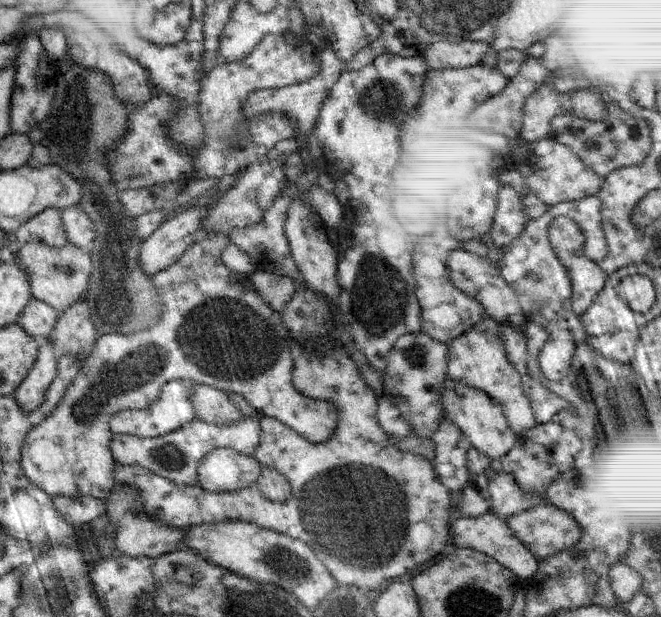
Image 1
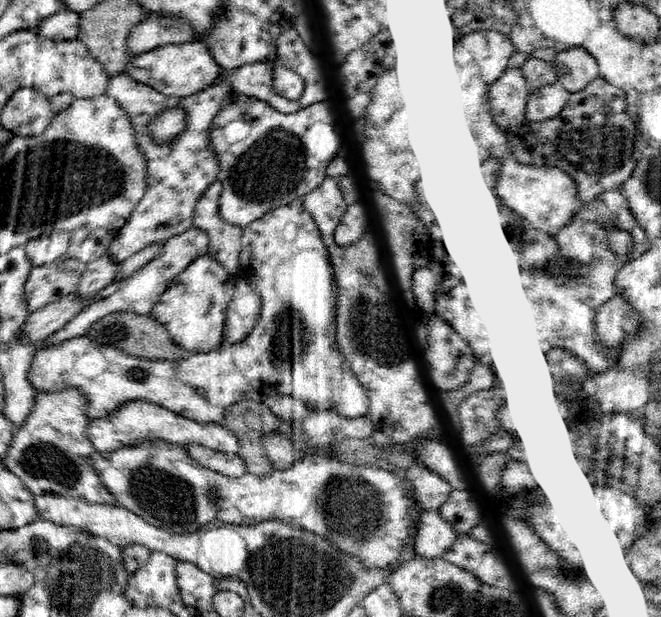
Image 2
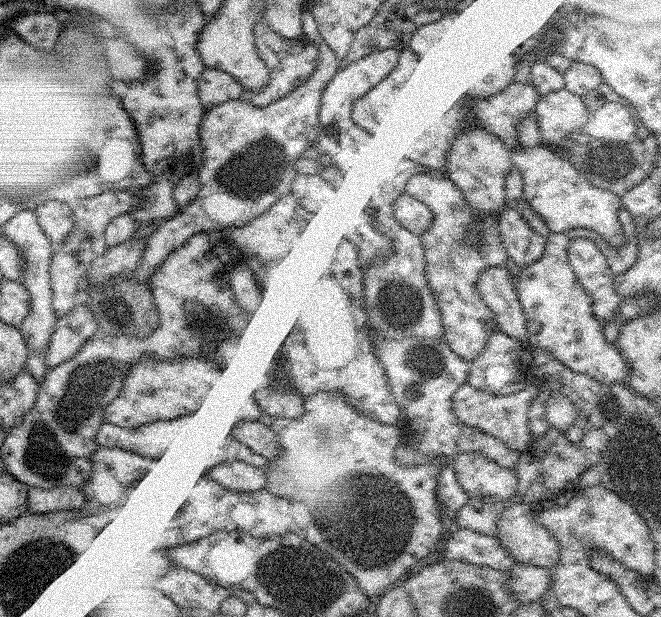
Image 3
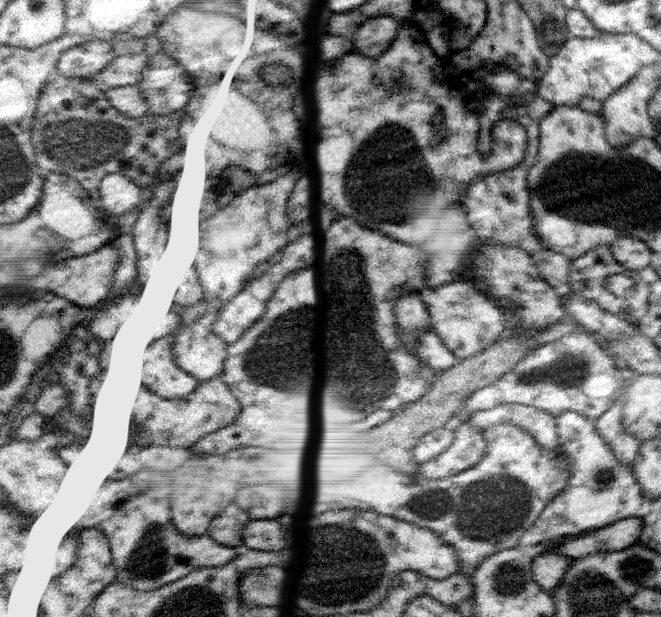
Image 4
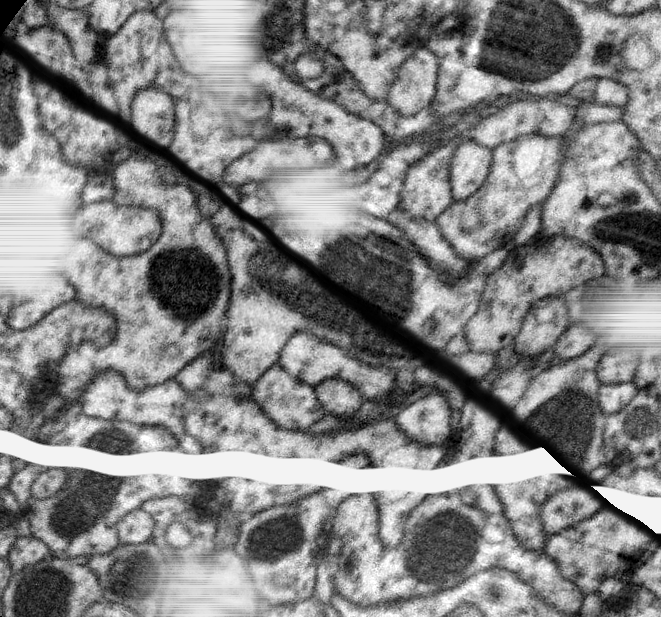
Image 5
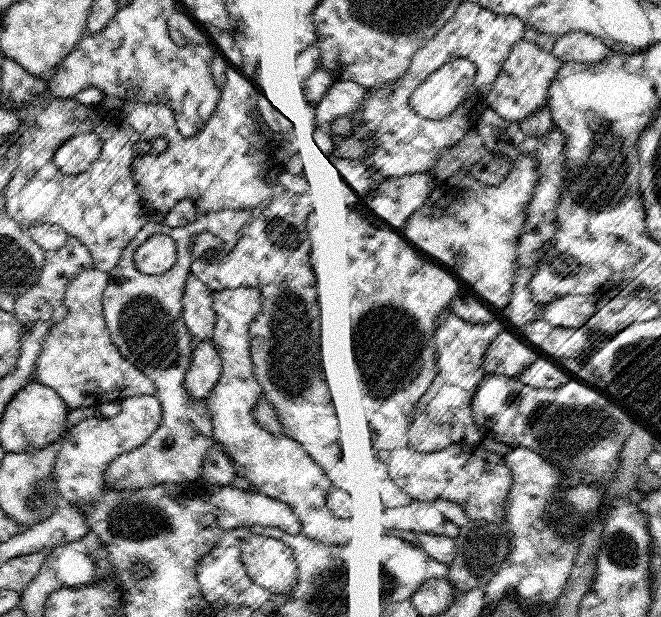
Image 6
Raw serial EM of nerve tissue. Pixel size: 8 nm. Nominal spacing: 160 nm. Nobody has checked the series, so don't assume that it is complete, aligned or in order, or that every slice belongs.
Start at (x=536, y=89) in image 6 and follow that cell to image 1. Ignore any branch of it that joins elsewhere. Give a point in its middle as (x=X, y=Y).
(x=450, y=95)

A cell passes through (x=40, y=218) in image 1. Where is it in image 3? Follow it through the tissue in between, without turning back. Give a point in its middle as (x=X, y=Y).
(x=23, y=229)

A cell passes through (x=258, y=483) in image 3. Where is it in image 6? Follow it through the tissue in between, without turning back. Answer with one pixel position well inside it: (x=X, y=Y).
(x=144, y=314)

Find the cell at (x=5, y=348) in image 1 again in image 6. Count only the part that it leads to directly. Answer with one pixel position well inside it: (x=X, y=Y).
(x=35, y=418)

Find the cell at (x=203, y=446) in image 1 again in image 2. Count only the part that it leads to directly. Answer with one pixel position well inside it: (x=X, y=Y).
(x=144, y=419)

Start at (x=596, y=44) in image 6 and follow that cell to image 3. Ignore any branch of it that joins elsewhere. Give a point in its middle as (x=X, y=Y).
(x=581, y=79)

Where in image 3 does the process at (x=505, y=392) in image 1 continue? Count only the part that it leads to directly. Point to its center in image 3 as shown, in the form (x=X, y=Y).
(x=507, y=367)

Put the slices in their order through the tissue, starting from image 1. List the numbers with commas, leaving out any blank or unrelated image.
1, 3, 2, 4, 5, 6

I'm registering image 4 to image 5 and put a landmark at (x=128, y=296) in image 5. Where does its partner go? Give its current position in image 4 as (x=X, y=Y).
(x=419, y=120)

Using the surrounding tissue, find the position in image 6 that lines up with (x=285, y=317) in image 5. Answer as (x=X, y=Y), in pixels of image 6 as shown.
(x=250, y=277)

